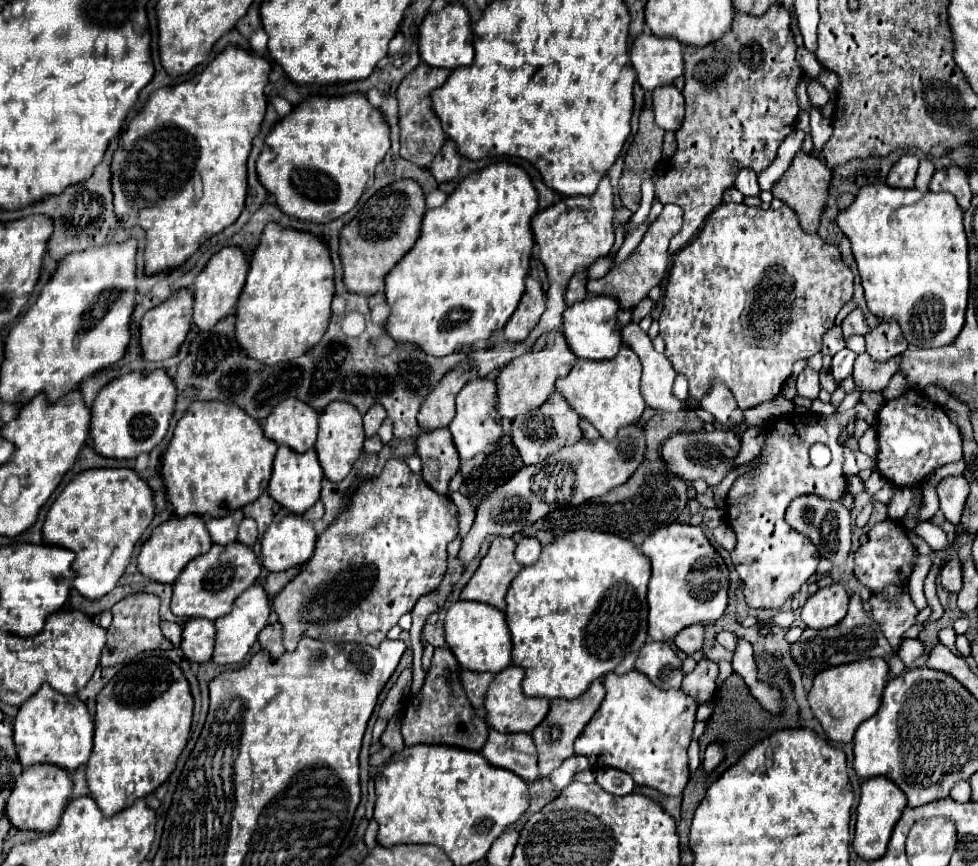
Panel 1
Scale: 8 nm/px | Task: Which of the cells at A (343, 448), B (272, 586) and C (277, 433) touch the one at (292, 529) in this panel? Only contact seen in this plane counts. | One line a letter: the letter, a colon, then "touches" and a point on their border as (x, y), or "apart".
A: apart
B: touches (284, 570)
C: apart

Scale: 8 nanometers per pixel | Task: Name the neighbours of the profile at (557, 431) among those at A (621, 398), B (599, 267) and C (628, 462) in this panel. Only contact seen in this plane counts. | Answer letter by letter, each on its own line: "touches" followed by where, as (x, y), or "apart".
A: touches (569, 404)
B: apart
C: touches (569, 444)

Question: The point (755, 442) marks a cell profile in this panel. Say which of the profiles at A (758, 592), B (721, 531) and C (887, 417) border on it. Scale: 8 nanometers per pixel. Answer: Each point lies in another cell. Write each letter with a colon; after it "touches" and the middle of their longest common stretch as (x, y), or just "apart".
A: touches (763, 440)
B: apart
C: apart

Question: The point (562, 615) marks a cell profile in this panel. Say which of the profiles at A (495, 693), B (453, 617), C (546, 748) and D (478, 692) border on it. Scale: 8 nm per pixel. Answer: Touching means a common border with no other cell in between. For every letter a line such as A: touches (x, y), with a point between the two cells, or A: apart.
A: touches (522, 688)
B: touches (510, 636)
C: touches (579, 695)
D: apart

